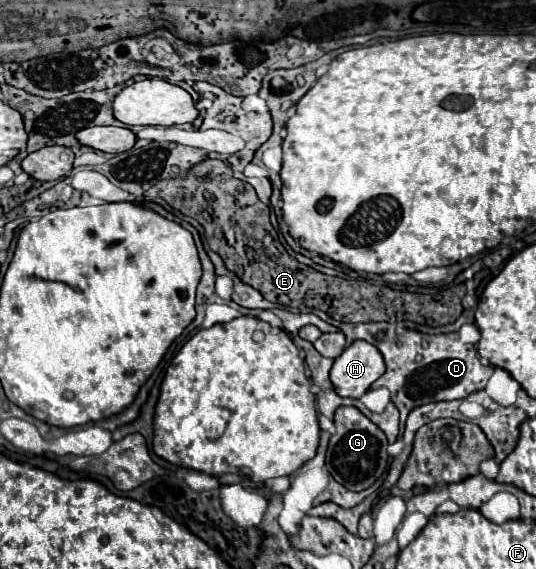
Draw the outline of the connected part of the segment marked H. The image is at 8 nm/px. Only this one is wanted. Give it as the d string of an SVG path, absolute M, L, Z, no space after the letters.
M354 341L334 359L330 381L338 395L358 399L384 373L384 369L384 359L372 343Z

